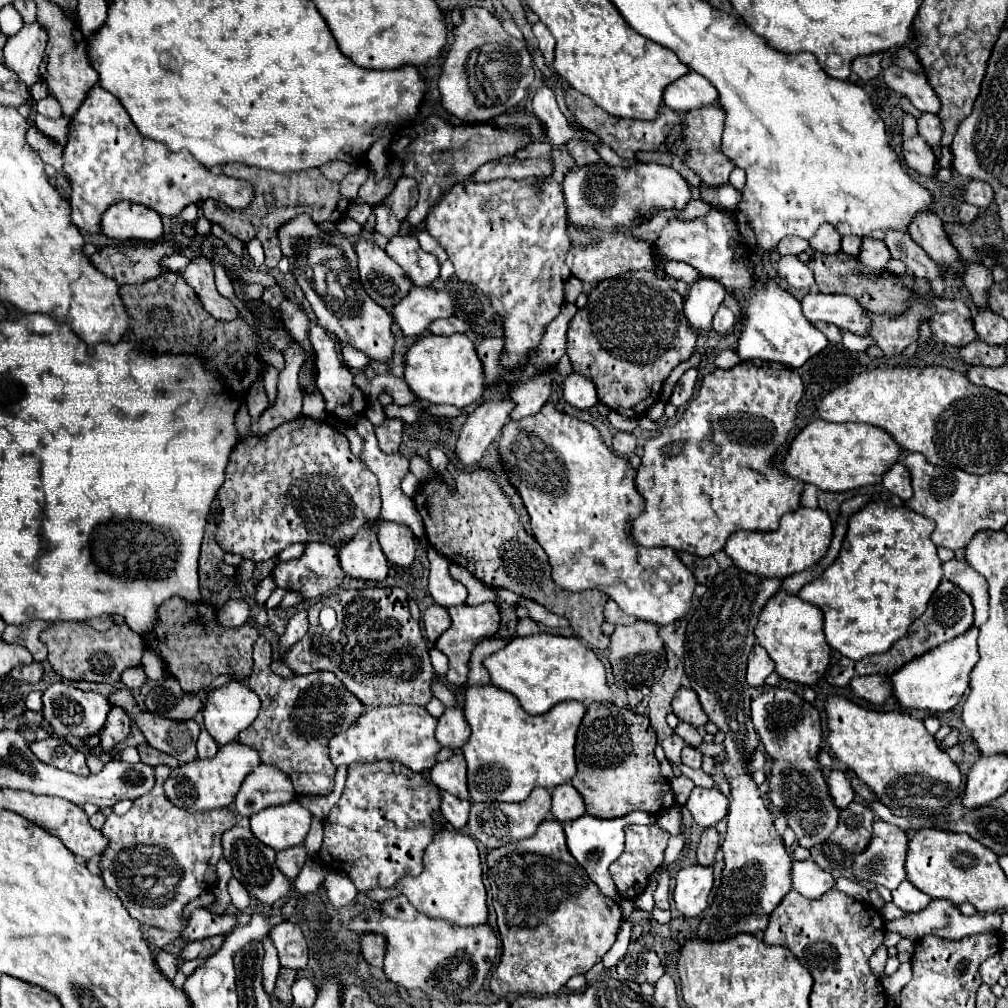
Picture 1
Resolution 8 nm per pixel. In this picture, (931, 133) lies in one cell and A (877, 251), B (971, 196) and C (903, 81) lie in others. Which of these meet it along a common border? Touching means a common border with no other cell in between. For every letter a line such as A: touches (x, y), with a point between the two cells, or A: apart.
A: apart
B: apart
C: touches (931, 113)

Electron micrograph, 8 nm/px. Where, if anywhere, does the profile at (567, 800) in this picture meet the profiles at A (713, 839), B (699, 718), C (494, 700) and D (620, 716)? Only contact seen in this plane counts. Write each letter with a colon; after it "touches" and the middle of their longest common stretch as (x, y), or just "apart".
A: apart
B: apart
C: touches (560, 785)
D: touches (580, 794)

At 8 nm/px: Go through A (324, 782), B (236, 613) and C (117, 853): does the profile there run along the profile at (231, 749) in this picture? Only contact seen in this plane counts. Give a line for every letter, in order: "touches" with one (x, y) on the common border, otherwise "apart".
A: touches (250, 747)
B: apart
C: touches (180, 807)

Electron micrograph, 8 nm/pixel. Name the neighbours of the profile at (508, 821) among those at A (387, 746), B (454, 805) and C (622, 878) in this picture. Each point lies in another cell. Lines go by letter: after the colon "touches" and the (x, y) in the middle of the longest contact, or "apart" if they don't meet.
A: apart
B: touches (468, 816)
C: apart

